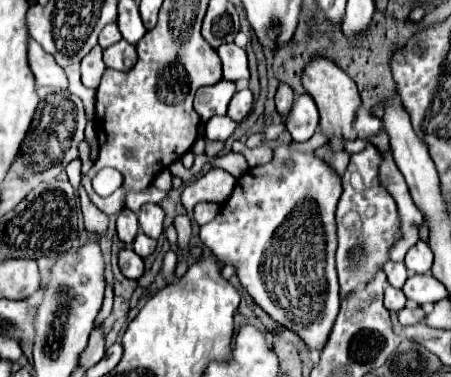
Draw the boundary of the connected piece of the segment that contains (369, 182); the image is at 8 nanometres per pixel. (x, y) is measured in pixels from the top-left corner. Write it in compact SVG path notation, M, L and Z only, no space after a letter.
M366 148L360 154L350 156L350 164L342 178L342 198L336 210L338 222L338 250L336 270L340 280L340 294L346 296L354 288L362 288L378 268L388 260L388 248L400 238L398 232L398 210L394 198L378 182L380 154L376 148Z

